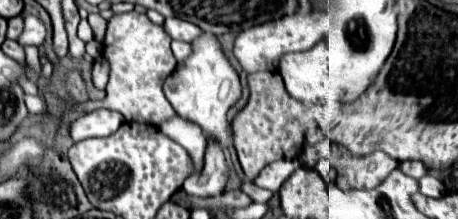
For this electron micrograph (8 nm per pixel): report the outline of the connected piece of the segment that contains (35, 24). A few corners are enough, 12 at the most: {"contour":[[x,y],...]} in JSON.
{"contour":[[38,16],[24,18],[22,46],[42,46],[46,26]]}

